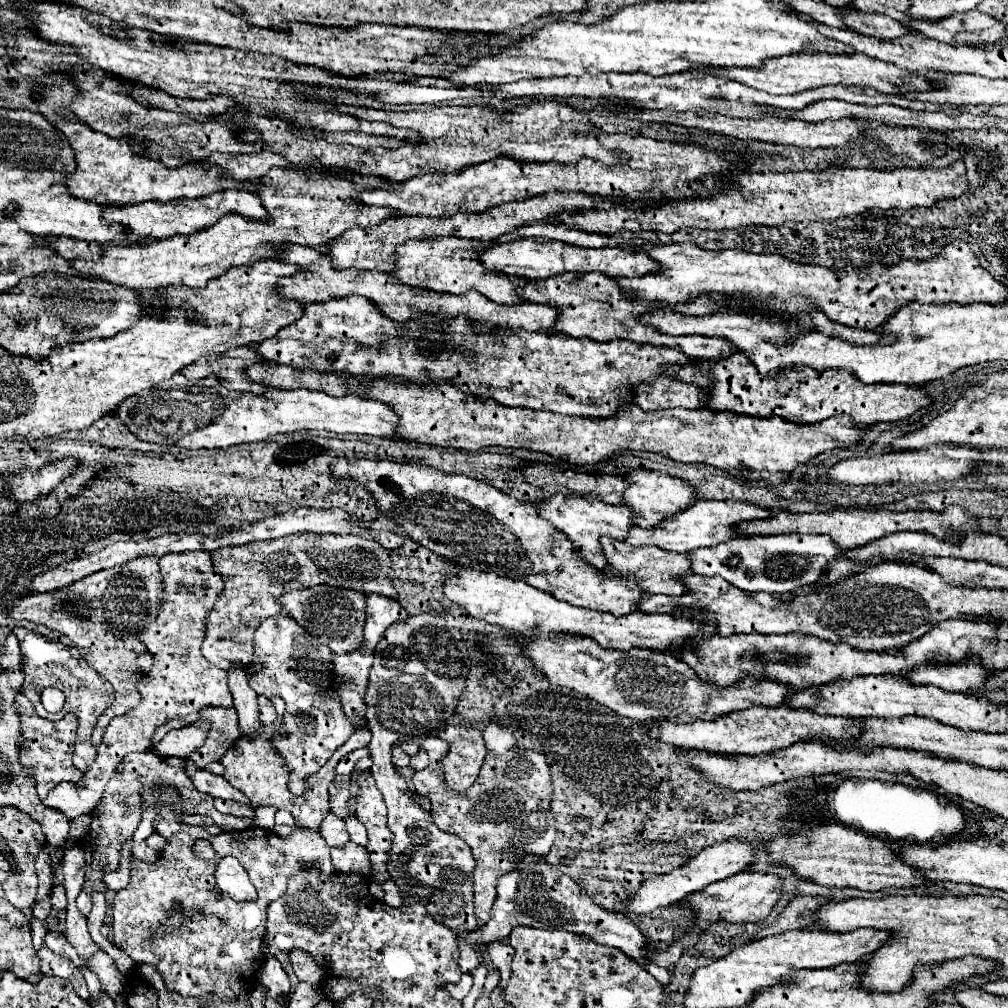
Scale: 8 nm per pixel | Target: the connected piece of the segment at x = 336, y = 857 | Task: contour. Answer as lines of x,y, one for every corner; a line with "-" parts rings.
349,842
344,847
344,852
342,850
332,852
332,864
336,866
338,872
344,872
344,874
360,872
362,876
368,876
370,882
374,882
370,853
365,847

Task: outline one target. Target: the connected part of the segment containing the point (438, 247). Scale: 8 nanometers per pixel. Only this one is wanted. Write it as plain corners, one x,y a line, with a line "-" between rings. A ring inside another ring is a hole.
442,238
442,240
408,240
398,248
394,276
408,286
428,288
436,292
450,292
450,294
466,294
468,290
476,290
484,294
488,300
496,304
516,304
520,302
514,288
518,288
524,280
502,276
500,272
486,270
480,260
478,252
486,248
488,242
480,240
464,240
464,238

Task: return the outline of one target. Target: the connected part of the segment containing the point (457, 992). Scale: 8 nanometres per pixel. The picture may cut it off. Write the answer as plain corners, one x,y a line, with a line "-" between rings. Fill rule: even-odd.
462,974
462,978
460,978
460,982
456,982
456,984
446,984
444,986
456,1000
464,1000
464,996
470,992
470,988
472,988
472,976
468,976
468,974

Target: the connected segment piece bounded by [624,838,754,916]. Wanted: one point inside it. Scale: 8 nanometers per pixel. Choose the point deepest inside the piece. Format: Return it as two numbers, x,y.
725,859

